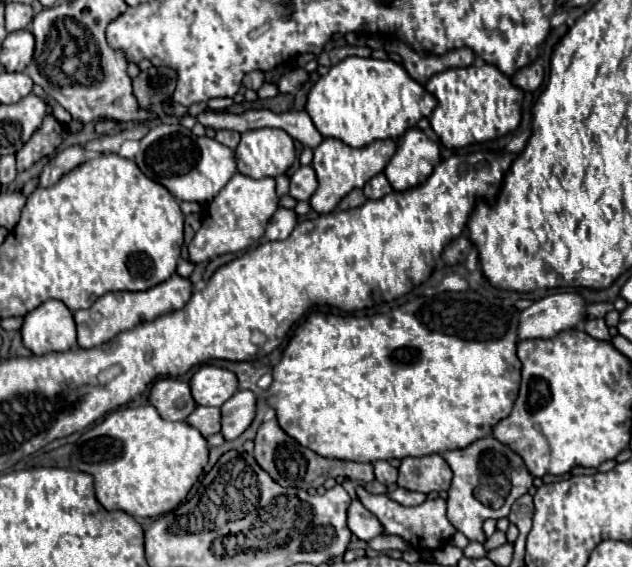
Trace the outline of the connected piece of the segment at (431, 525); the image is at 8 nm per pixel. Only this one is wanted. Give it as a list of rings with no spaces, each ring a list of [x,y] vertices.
[[[357,487],[357,497],[381,521],[387,535],[399,535],[401,539],[405,539],[417,551],[435,551],[443,543],[447,543],[457,531],[445,515],[445,505],[447,503],[441,497],[433,499],[433,501],[425,501],[417,507],[405,507],[405,505],[393,501],[387,493],[385,495],[373,495],[373,493],[365,491],[365,487]]]

